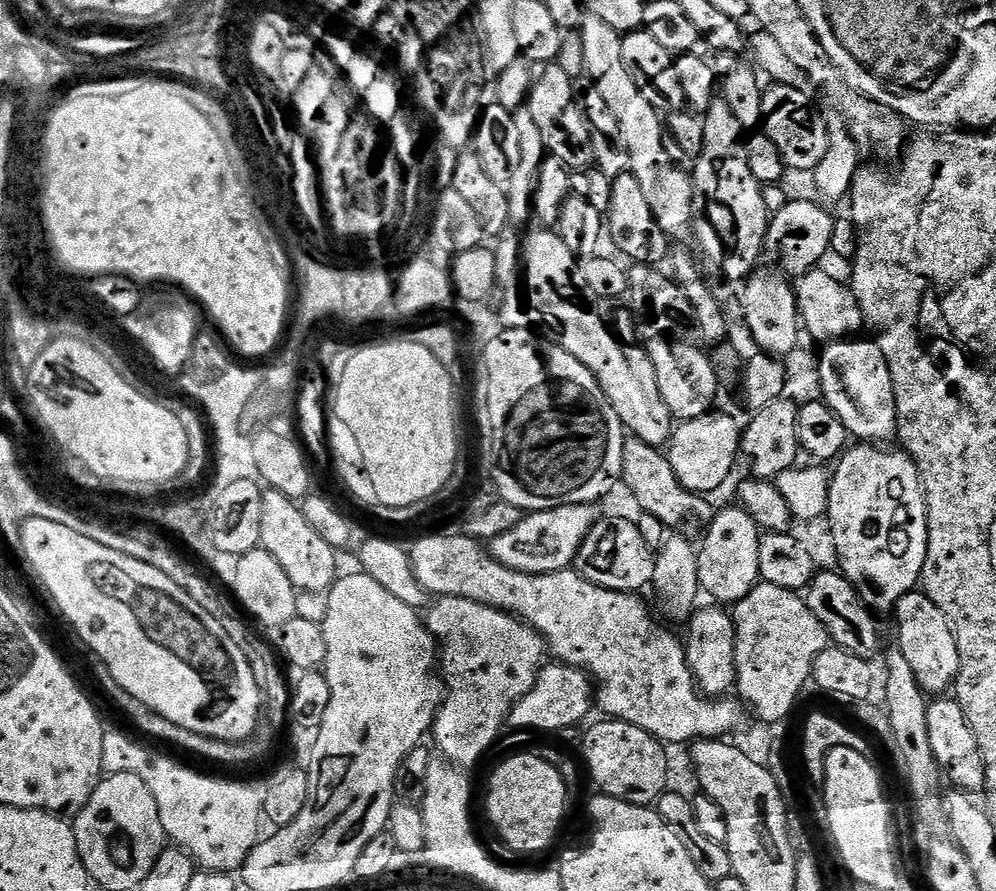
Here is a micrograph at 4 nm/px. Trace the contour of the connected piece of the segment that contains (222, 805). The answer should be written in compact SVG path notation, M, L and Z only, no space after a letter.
M105 731L102 762L105 773L133 772L150 786L150 794L154 794L154 802L158 802L165 837L175 847L184 849L203 871L232 874L243 869L248 853L262 836L262 805L257 789L236 780L215 780L192 768L183 768L170 757L159 756L135 744L124 732Z

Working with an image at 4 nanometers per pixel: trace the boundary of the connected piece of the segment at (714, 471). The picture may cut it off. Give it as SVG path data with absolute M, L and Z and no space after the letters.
M719 410L677 423L666 445L666 455L678 482L686 490L699 494L718 491L727 482L736 464L736 455L739 457L741 452L742 424Z

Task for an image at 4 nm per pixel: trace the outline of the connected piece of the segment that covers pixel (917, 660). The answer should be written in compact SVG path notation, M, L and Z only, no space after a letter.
M923 590L908 592L894 609L896 628L900 631L898 647L906 654L906 662L914 669L914 678L918 678L921 688L928 694L944 694L953 687L956 675L960 673L960 655L956 645L956 636L952 632L952 623L942 614L942 610Z

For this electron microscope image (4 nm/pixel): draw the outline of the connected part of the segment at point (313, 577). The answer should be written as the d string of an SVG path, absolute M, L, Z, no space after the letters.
M268 488L262 495L260 548L269 552L282 566L297 593L327 593L338 579L337 549L332 548L330 542L326 542L326 538L322 538L322 534L310 526L310 522L306 522L303 507L293 497L273 488Z

